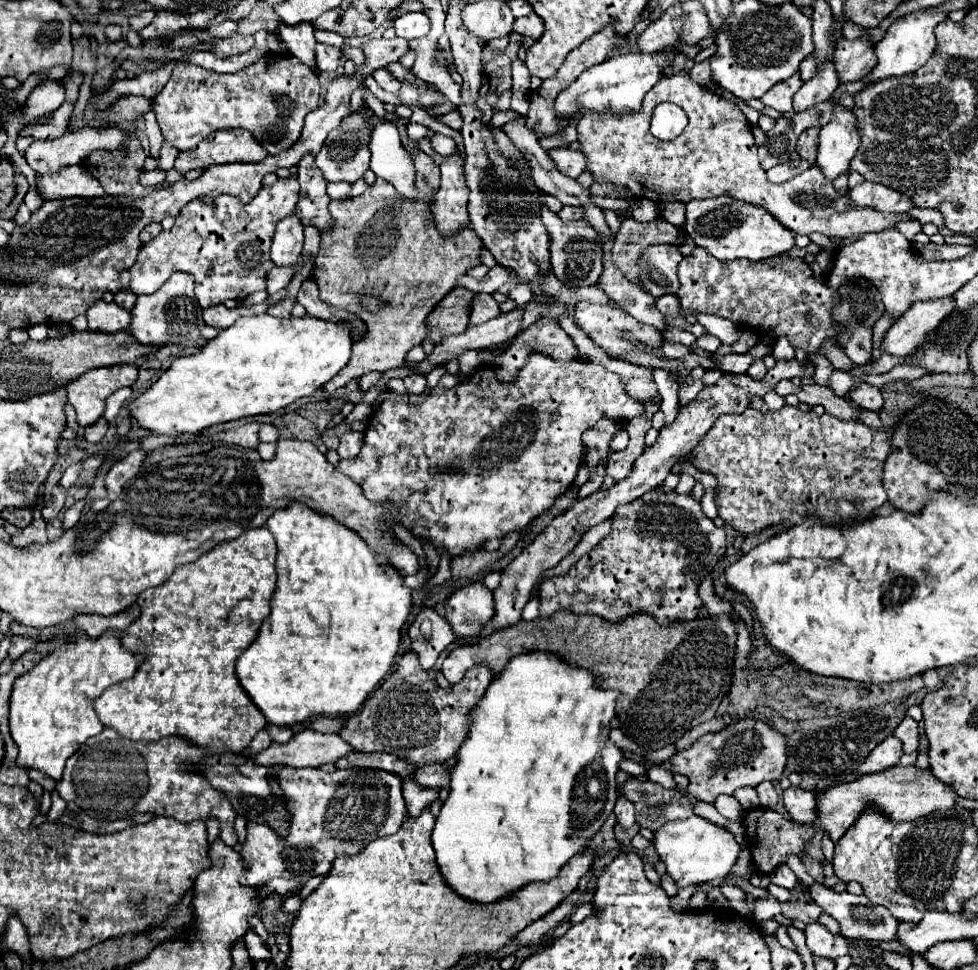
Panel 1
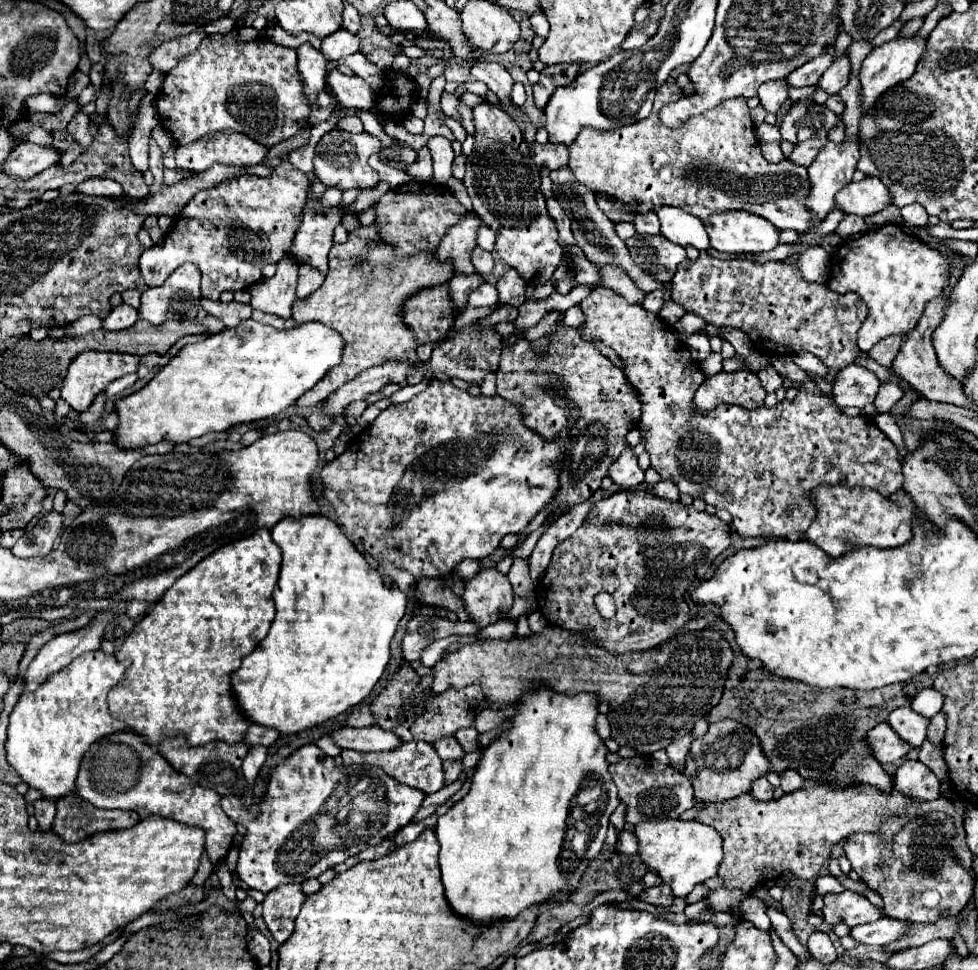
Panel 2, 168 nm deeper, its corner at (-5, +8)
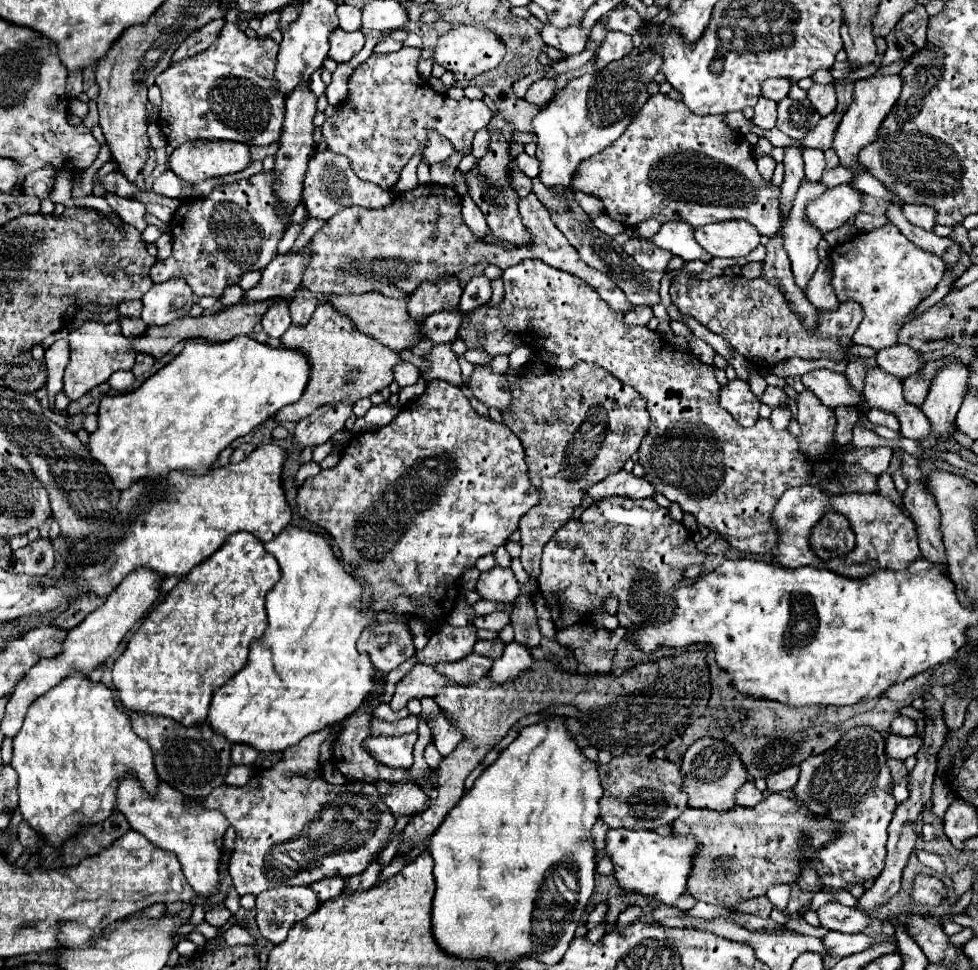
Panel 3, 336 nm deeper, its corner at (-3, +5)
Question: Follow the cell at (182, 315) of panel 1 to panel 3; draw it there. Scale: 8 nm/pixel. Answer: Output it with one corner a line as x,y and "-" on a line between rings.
171,278
153,288
141,298
143,302
143,322
147,326
169,324
177,318
189,316
193,306
193,292
183,278

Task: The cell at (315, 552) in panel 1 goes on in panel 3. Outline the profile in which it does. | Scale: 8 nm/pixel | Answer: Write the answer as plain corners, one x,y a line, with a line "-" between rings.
289,526
267,542
265,550
271,552
281,566
281,580
267,594
265,602
269,628
263,638
251,644
245,668
213,692
209,724
215,732
223,732
227,740
249,744
261,752
277,752
295,746
307,734
323,730
353,714
371,694
377,670
369,660
369,654
357,650
357,640
361,632
375,622
375,612
363,612
363,588
357,576
345,572
343,562
331,548
329,536

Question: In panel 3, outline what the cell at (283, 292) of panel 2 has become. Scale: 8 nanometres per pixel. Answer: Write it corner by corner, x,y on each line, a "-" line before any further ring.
273,298
271,306
263,314
263,330
271,338
281,338
281,334
289,328
291,324
291,314
289,314
289,302
285,298

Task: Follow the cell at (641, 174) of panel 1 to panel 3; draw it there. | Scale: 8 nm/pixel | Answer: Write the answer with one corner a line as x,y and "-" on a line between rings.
667,94
651,96
639,116
629,124
629,128
603,152
583,160
579,170
571,178
571,188
593,194
603,200
605,214
623,224
639,224
647,218
659,222
667,220
687,220
687,224
699,228
709,222
723,220
745,220
753,224
763,236
775,236
781,228
781,186
765,180
755,164
753,146
747,138
729,128
725,116
697,116
683,102
671,100

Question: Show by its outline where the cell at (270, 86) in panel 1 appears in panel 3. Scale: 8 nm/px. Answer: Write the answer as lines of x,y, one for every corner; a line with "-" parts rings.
225,24
217,40
199,56
187,58
183,62
171,64
165,72
157,76
157,86
161,88
161,112
159,126
173,148
193,140
235,140
247,146
269,146
279,142
283,120
285,120
285,96
275,84
275,54
279,44
271,38
249,38
235,24

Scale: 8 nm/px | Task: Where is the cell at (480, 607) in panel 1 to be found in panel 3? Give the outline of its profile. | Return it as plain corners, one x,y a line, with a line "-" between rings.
495,566
489,572
483,572
475,586
481,600
493,600
501,604
509,604
519,596
519,584
513,576
511,568

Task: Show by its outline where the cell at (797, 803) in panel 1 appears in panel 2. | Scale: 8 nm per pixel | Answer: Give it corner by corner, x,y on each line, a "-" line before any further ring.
787,769
785,773
781,773
781,789
785,793
791,793
801,787
803,787
803,777
795,769

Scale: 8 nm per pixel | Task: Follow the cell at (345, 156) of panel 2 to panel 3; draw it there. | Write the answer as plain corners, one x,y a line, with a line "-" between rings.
319,150
311,156
309,160
309,168
305,174
305,182
303,182
303,202
307,206
307,214
311,218
331,218
335,212
339,212
339,208
345,206
363,206
363,208
385,208
389,202
393,200
393,194
389,190
383,190
371,182
359,180
351,168
351,162
347,156

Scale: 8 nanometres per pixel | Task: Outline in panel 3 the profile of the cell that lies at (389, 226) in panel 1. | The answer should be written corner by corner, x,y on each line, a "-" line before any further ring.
321,302
305,326
291,324
289,330
281,336
281,346
301,348
307,352
311,358
311,380
307,384
307,392
303,392
303,398
275,414
275,420
279,422
299,422
315,408
345,398
353,402
359,398
369,398
373,392
379,392
393,382
393,366
403,362
399,352
393,352
373,336
365,336
353,328
351,318
341,314
331,302

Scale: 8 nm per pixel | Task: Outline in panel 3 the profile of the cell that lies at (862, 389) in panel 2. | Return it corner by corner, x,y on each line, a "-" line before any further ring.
813,370
801,376
801,382
805,388
813,390
817,398
829,406
859,406
861,404
861,392
851,388
851,382
845,374
833,372
833,370

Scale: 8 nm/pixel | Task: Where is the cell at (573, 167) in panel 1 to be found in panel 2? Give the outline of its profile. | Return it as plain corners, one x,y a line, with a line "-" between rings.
553,143
535,145
531,147
531,153
539,169
559,169
569,161
569,149
565,145
553,145

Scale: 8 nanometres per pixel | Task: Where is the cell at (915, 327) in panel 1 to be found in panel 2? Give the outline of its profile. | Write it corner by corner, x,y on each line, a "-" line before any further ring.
901,335
901,337
887,337
887,339
883,339
883,341
879,341
867,355
873,359
873,361
877,361
879,365
883,365
883,367
889,367
891,365
891,361
893,361
893,357
897,355
897,349
899,349
899,345
901,345
901,341
905,339
905,335

